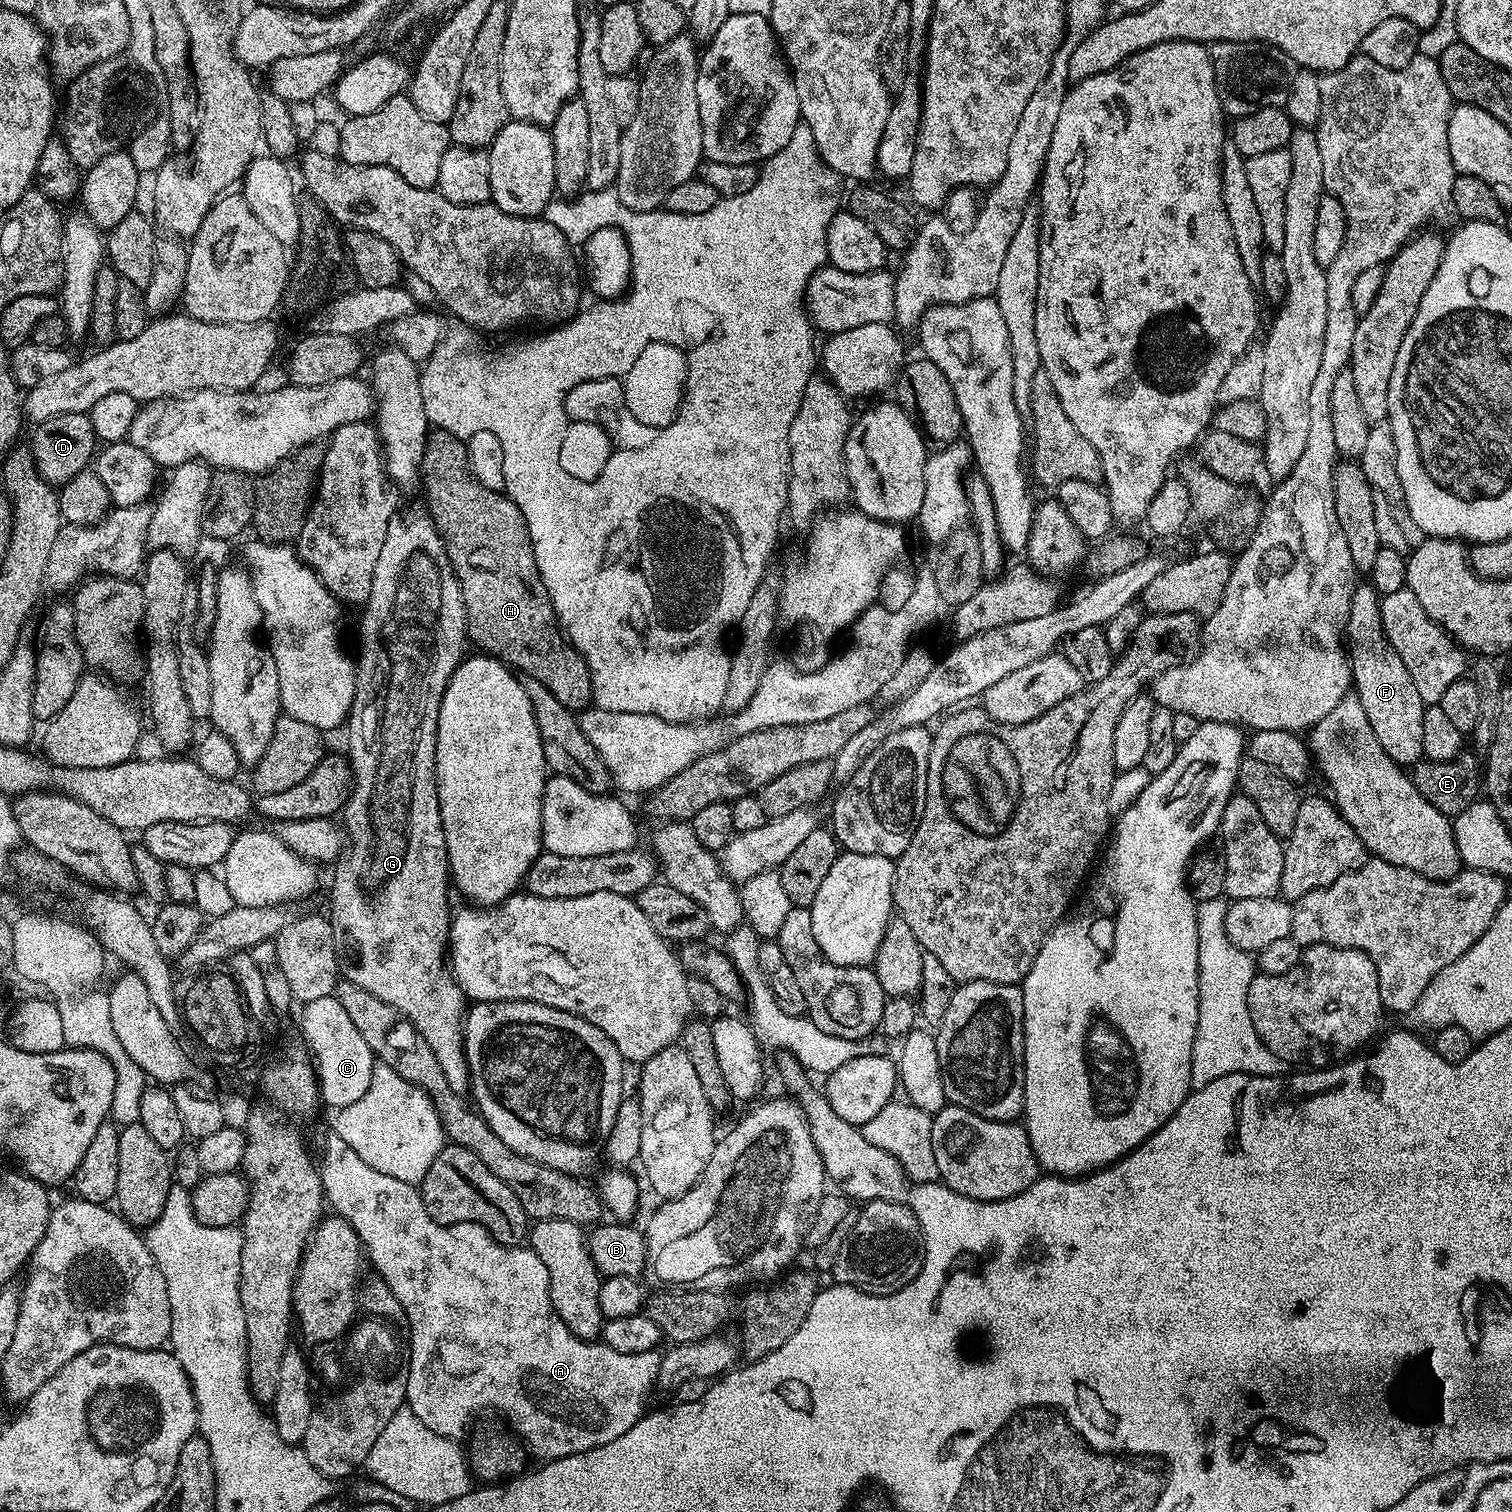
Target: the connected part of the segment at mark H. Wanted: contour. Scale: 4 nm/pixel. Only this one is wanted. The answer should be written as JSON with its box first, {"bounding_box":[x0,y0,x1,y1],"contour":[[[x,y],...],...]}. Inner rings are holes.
{"bounding_box":[418,430,593,710],"contour":[[[439,430],[433,431],[428,437],[428,444],[424,447],[420,462],[420,471],[418,473],[419,483],[424,483],[424,500],[428,503],[426,507],[427,515],[431,516],[434,526],[442,542],[444,549],[448,555],[448,561],[452,567],[452,573],[456,576],[456,581],[460,587],[462,594],[462,602],[464,609],[468,615],[468,640],[476,643],[481,653],[489,656],[495,656],[496,659],[504,661],[509,668],[522,674],[530,680],[542,682],[542,686],[546,686],[546,690],[550,690],[550,694],[554,694],[554,698],[558,698],[558,702],[562,702],[562,706],[573,710],[584,710],[593,703],[592,698],[592,679],[590,678],[590,670],[586,666],[580,653],[568,643],[564,630],[560,626],[559,620],[556,619],[556,611],[550,602],[550,594],[546,590],[546,586],[542,582],[542,574],[538,574],[538,562],[534,558],[534,546],[530,542],[530,530],[526,526],[526,518],[522,518],[522,510],[518,510],[518,506],[504,492],[495,492],[494,490],[486,490],[482,486],[482,482],[478,482],[478,478],[472,473],[472,467],[468,465],[468,449],[465,441],[458,436],[451,436],[448,432]]]}

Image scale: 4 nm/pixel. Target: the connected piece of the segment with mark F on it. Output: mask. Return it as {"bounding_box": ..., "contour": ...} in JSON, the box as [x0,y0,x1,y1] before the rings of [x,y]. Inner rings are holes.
{"bounding_box":[1346,583,1426,766],"contour":[[[1357,583],[1350,598],[1350,618],[1346,629],[1346,651],[1352,666],[1352,688],[1362,702],[1370,730],[1382,750],[1394,763],[1411,766],[1425,759],[1422,750],[1422,714],[1426,705],[1418,695],[1410,670],[1398,658],[1398,650],[1390,646],[1382,626],[1380,593],[1371,583]]]}

